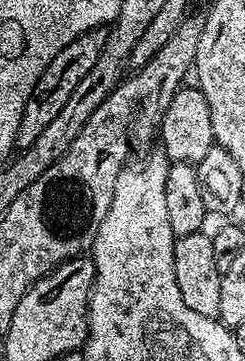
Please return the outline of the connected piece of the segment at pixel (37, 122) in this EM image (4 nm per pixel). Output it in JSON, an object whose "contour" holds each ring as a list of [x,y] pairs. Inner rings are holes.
{"contour":[[[107,26],[91,27],[86,33],[74,37],[74,41],[70,41],[70,45],[66,45],[62,49],[62,53],[58,53],[58,57],[54,57],[54,61],[50,61],[50,65],[46,65],[46,73],[42,73],[36,90],[24,102],[22,121],[18,125],[16,134],[17,148],[23,149],[34,145],[38,133],[42,133],[42,129],[46,129],[46,125],[50,125],[50,121],[54,121],[54,117],[58,117],[59,111],[64,108],[67,99],[70,98],[70,93],[74,93],[74,88],[78,86],[78,81],[82,81],[82,77],[86,77],[86,73],[90,73],[90,69],[94,69],[98,57],[102,57],[102,49],[106,45],[107,36]]]}

